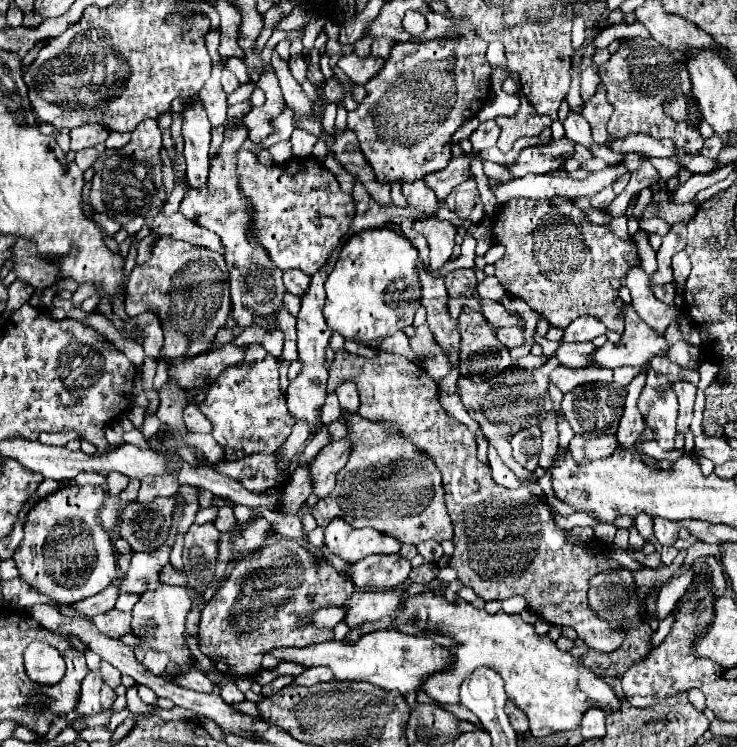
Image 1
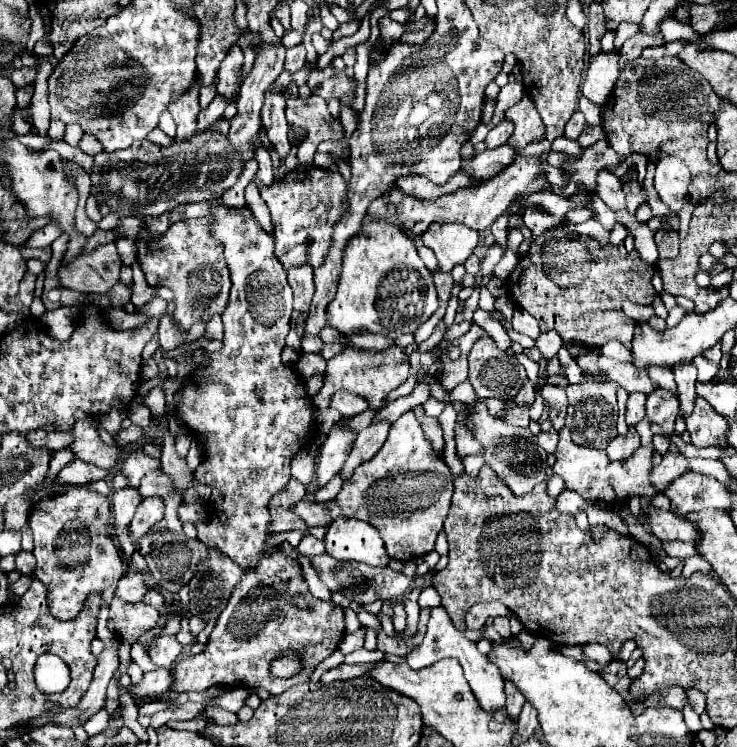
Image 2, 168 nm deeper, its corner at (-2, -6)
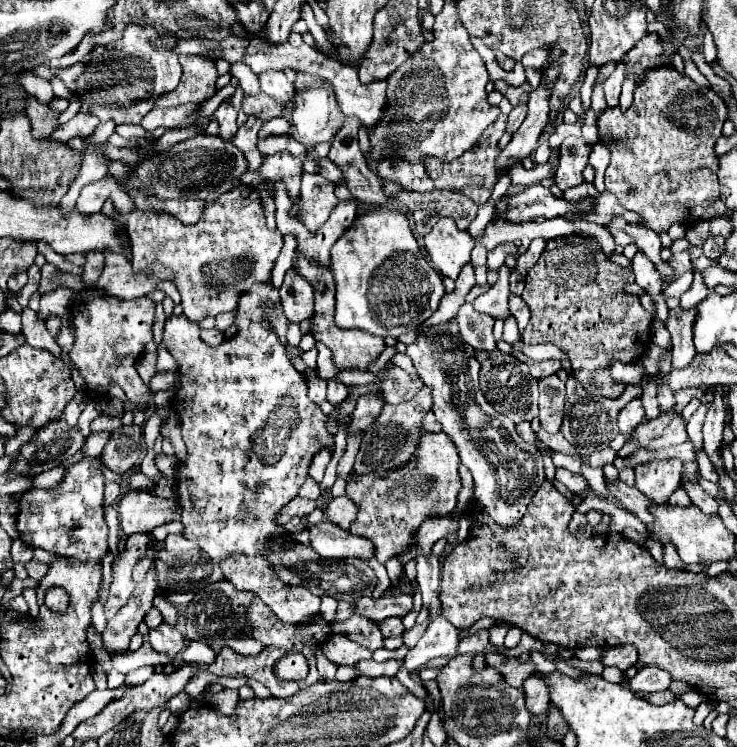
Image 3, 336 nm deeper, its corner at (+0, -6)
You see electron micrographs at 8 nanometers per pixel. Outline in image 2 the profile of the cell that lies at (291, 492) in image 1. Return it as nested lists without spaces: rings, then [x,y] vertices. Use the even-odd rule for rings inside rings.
[[[331,429],[327,441],[323,443],[323,447],[319,449],[319,457],[317,457],[317,489],[325,487],[335,473],[341,471],[343,461],[349,455],[349,449],[355,441],[355,433],[345,433],[341,429]]]

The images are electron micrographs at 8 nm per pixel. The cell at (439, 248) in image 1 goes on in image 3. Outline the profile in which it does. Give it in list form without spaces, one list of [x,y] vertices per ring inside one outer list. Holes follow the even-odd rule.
[[[441,217],[433,231],[425,235],[425,249],[439,273],[455,281],[471,257],[473,237],[467,231],[459,231],[453,219]]]

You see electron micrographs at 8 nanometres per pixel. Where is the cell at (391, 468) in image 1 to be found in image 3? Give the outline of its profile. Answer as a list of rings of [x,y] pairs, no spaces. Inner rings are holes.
[[[443,431],[423,433],[413,459],[403,469],[391,471],[387,477],[369,473],[357,475],[357,481],[347,479],[347,497],[359,505],[359,515],[349,531],[355,535],[365,535],[375,543],[375,557],[379,563],[405,553],[413,541],[413,535],[429,513],[435,511],[439,515],[449,515],[455,509],[457,493],[461,491],[459,465],[461,459],[449,435]]]

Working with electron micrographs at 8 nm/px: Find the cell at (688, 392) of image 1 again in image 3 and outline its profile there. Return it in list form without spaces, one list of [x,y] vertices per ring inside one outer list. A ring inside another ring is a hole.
[[[697,307],[691,309],[671,309],[667,329],[673,343],[673,367],[687,367],[695,357],[693,345],[693,321],[697,319]]]

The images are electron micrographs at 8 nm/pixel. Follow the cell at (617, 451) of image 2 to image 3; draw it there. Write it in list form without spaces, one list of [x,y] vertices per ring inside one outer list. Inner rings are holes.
[[[671,409],[671,413],[661,413],[659,417],[651,419],[649,423],[637,427],[637,437],[633,441],[627,441],[623,445],[623,449],[619,451],[621,457],[629,455],[631,451],[637,451],[639,447],[645,449],[663,449],[663,455],[667,453],[667,449],[685,443],[687,431],[685,431],[685,421],[679,413],[675,413]]]

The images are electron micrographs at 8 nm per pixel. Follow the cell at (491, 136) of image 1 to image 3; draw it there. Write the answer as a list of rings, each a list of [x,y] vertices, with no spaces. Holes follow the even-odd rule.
[[[529,95],[523,97],[523,99],[519,101],[519,107],[515,107],[515,109],[511,111],[509,123],[507,123],[507,133],[515,133],[517,127],[521,127],[523,119],[527,117],[527,101],[529,101]]]

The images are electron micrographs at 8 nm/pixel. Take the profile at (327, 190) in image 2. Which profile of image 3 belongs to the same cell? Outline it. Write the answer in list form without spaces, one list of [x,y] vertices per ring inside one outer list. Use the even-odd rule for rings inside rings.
[[[303,173],[301,177],[301,195],[299,203],[293,205],[293,215],[311,231],[315,233],[337,207],[339,199],[335,197],[335,183],[327,181],[325,177]]]

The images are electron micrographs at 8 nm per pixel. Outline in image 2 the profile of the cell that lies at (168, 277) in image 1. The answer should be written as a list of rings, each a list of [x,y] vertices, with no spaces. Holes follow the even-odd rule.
[[[181,219],[167,233],[155,233],[147,227],[137,235],[137,257],[149,285],[163,285],[175,293],[173,317],[181,329],[191,329],[197,321],[207,323],[211,315],[221,315],[229,301],[229,269],[223,259],[223,245],[209,233],[209,221]]]

